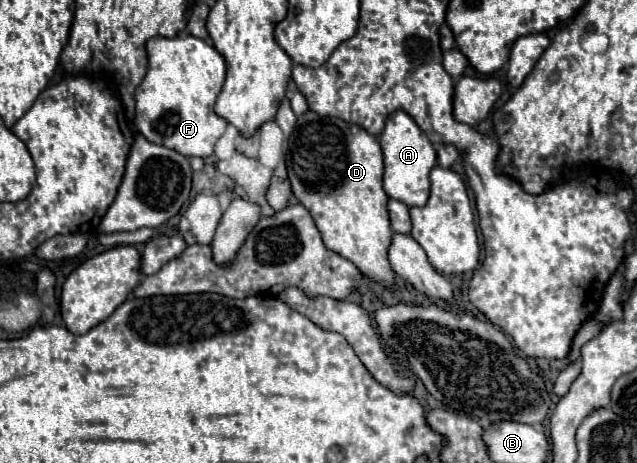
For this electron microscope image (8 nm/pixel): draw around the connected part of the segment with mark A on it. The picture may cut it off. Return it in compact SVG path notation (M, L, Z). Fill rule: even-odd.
M395 111L389 115L383 133L379 135L379 143L385 157L385 175L383 175L383 189L391 199L405 203L407 207L425 205L429 197L429 173L437 163L435 149L425 137L425 133L417 127L411 115L405 111Z

